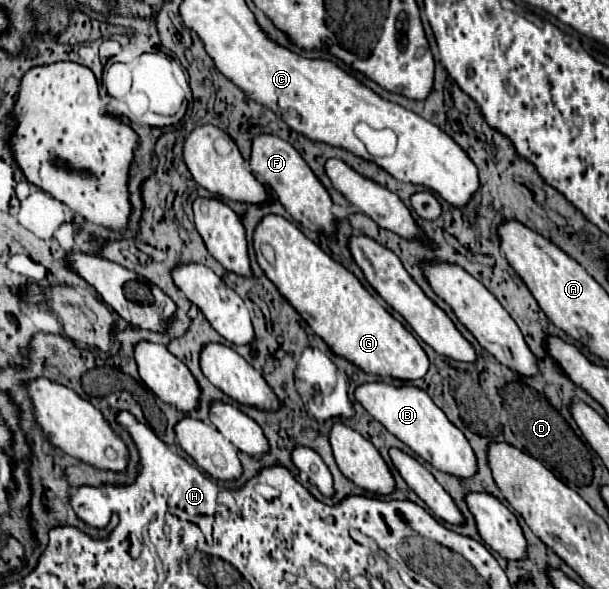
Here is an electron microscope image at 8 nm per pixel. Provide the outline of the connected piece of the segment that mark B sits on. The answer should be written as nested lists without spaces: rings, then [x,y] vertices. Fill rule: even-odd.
[[[366,382],[354,390],[354,396],[372,418],[376,418],[390,434],[402,440],[412,452],[430,462],[434,468],[458,478],[470,478],[476,472],[476,456],[466,436],[444,416],[424,390],[412,384],[392,386],[386,382]]]

